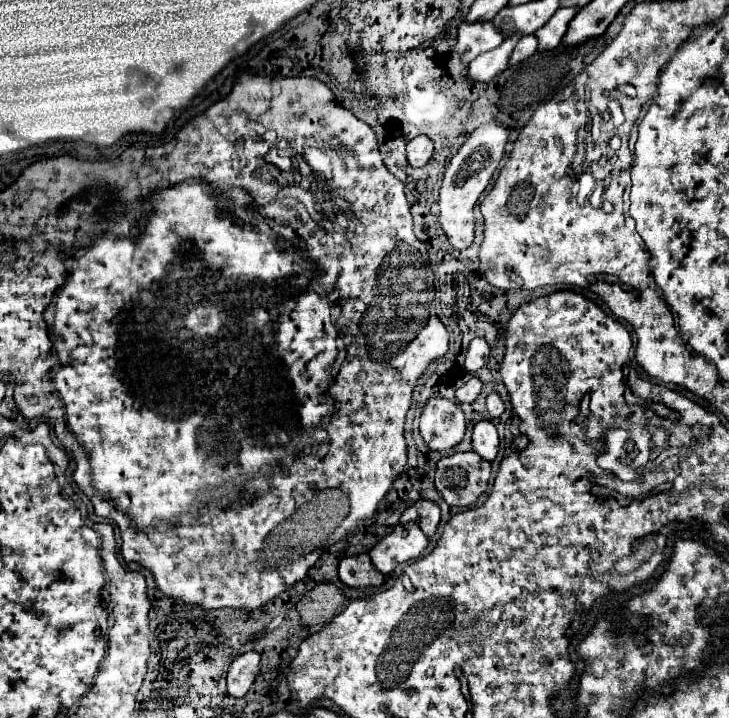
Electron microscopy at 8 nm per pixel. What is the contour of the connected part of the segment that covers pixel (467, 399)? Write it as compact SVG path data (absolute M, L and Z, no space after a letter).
M470 379L456 391L456 401L458 403L474 403L474 399L480 395L482 381L480 379Z

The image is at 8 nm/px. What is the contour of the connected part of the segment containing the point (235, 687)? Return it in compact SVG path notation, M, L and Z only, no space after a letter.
M248 651L244 655L238 655L230 669L228 669L228 693L232 697L242 697L254 683L256 675L260 671L260 655L256 651Z

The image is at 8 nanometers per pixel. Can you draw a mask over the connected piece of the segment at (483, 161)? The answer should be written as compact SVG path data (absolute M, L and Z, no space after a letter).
M492 121L492 123L480 125L476 131L470 133L470 137L460 147L460 151L452 157L452 161L444 173L442 187L440 187L440 199L438 199L438 207L440 207L438 221L454 249L466 249L466 247L470 247L470 243L474 239L474 211L472 209L474 209L478 197L482 195L482 191L488 187L488 183L504 155L506 141L508 141L508 129L502 123Z

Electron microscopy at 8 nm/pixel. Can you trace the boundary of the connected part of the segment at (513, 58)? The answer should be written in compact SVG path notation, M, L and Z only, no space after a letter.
M524 35L524 37L516 43L516 47L514 47L512 55L510 55L510 65L516 65L516 63L528 59L528 57L536 51L536 47L538 47L536 37L534 37L534 35Z

